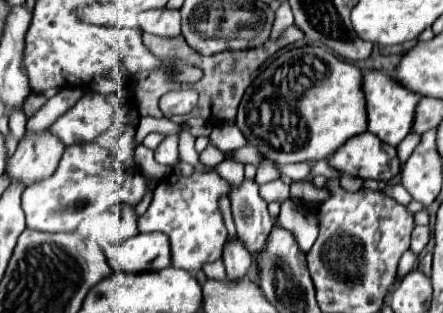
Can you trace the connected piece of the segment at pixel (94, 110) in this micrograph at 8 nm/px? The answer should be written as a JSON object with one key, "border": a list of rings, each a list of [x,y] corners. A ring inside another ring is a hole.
{"border":[[[98,92],[84,94],[66,114],[62,114],[50,130],[66,144],[92,142],[112,124],[114,108]]]}

